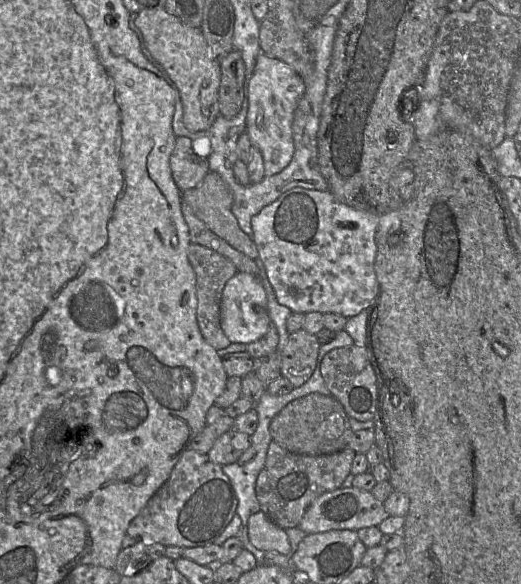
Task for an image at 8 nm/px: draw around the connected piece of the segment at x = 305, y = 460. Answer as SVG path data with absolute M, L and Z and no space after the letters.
M272 440L264 468L255 485L261 511L283 529L297 527L307 508L318 496L342 487L353 477L351 466L355 455L356 452L349 448L325 455L295 454Z

